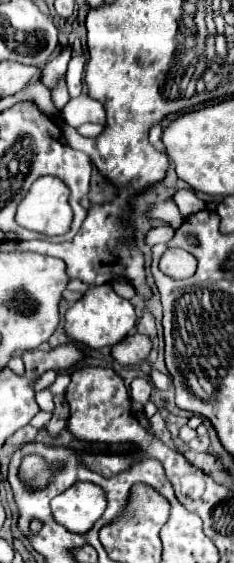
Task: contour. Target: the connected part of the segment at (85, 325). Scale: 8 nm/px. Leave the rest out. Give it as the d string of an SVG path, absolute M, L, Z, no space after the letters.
M104 284L104 286L96 286L88 290L84 298L80 298L72 308L68 308L64 330L70 338L74 338L76 342L84 346L104 348L104 346L114 346L120 340L124 340L134 330L136 320L138 316L134 312L134 306L126 298L118 296L110 284Z

